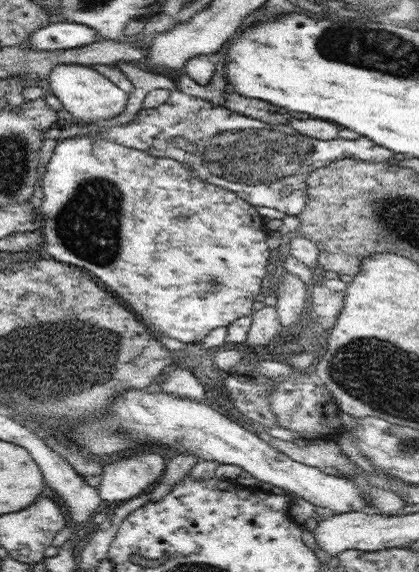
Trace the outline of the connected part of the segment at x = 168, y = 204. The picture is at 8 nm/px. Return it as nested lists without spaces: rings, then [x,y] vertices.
[[[85,136],[63,139],[57,142],[52,156],[46,165],[46,172],[41,179],[44,193],[43,202],[39,210],[42,217],[44,242],[41,251],[51,257],[71,266],[89,271],[107,285],[107,289],[117,299],[123,299],[139,319],[154,333],[177,339],[182,343],[201,342],[209,332],[217,327],[228,327],[240,317],[252,314],[255,309],[254,295],[259,294],[266,277],[267,266],[270,263],[271,250],[267,246],[269,230],[266,219],[250,202],[241,199],[233,190],[219,187],[197,176],[191,166],[168,157],[155,157],[146,151],[139,151],[107,141],[107,139],[89,138]]]

